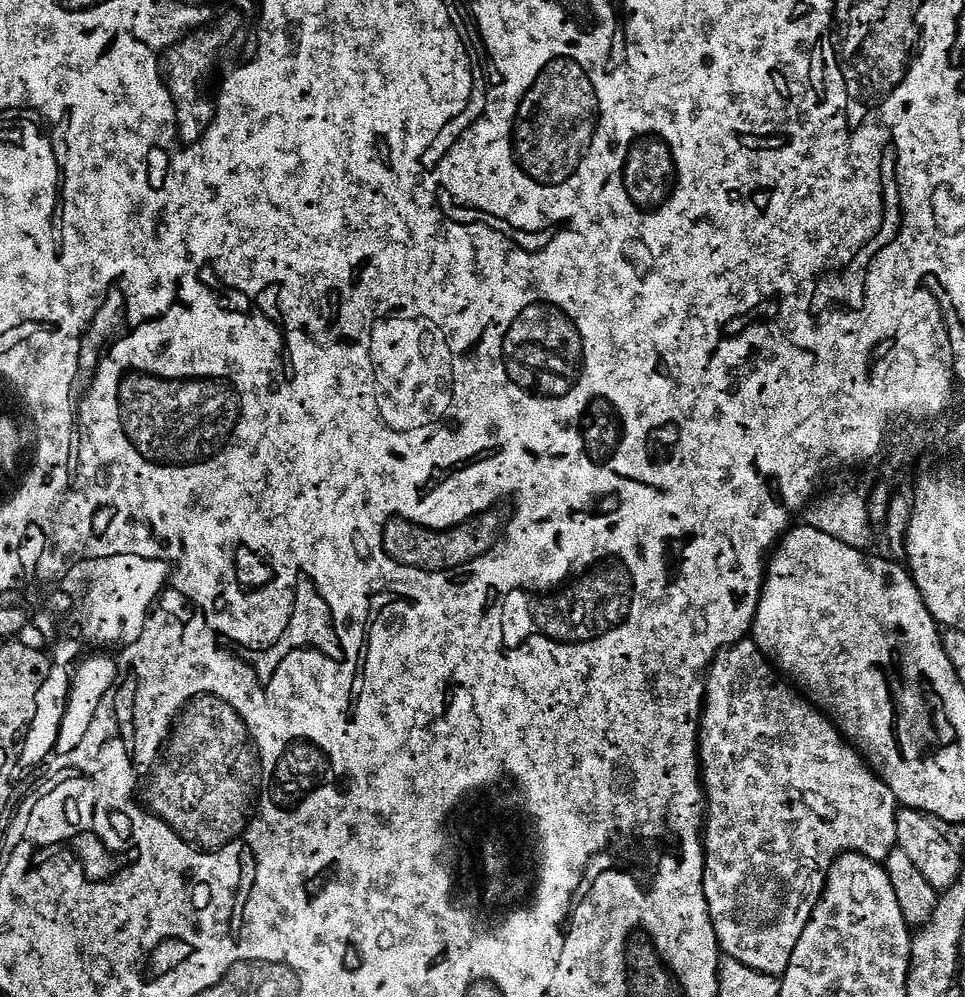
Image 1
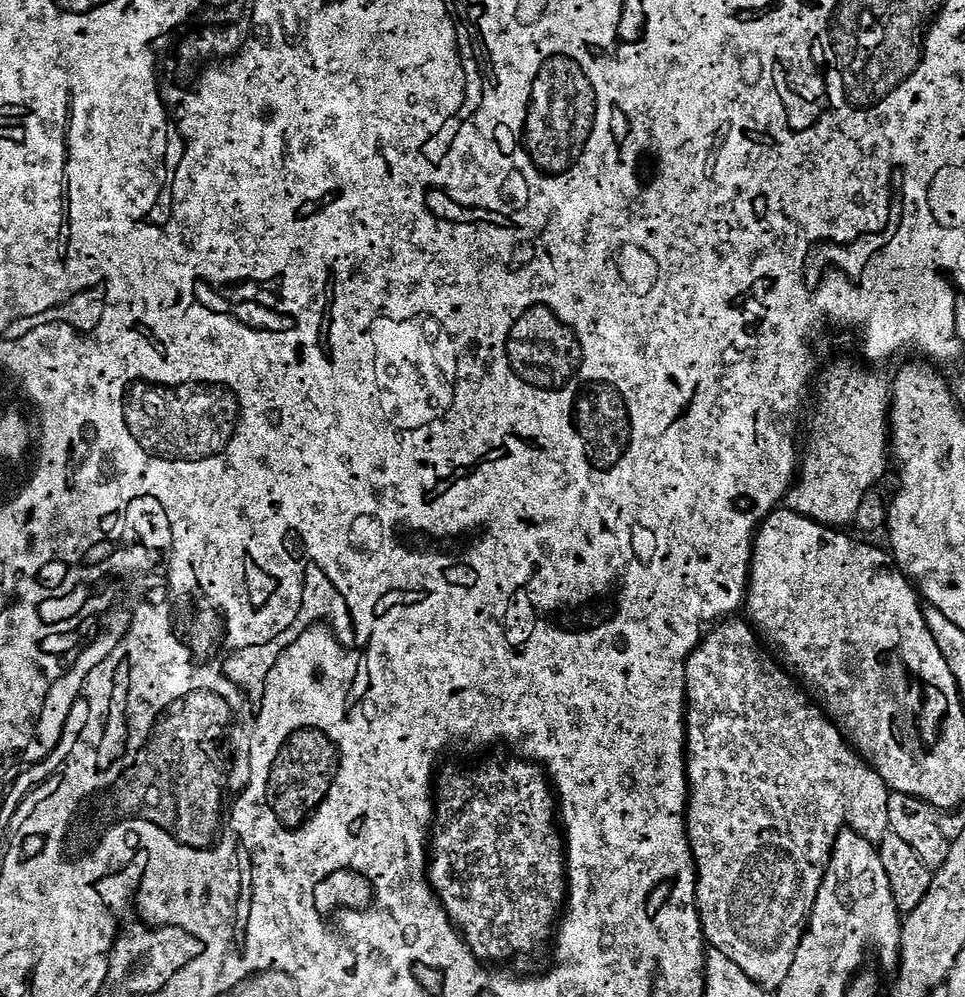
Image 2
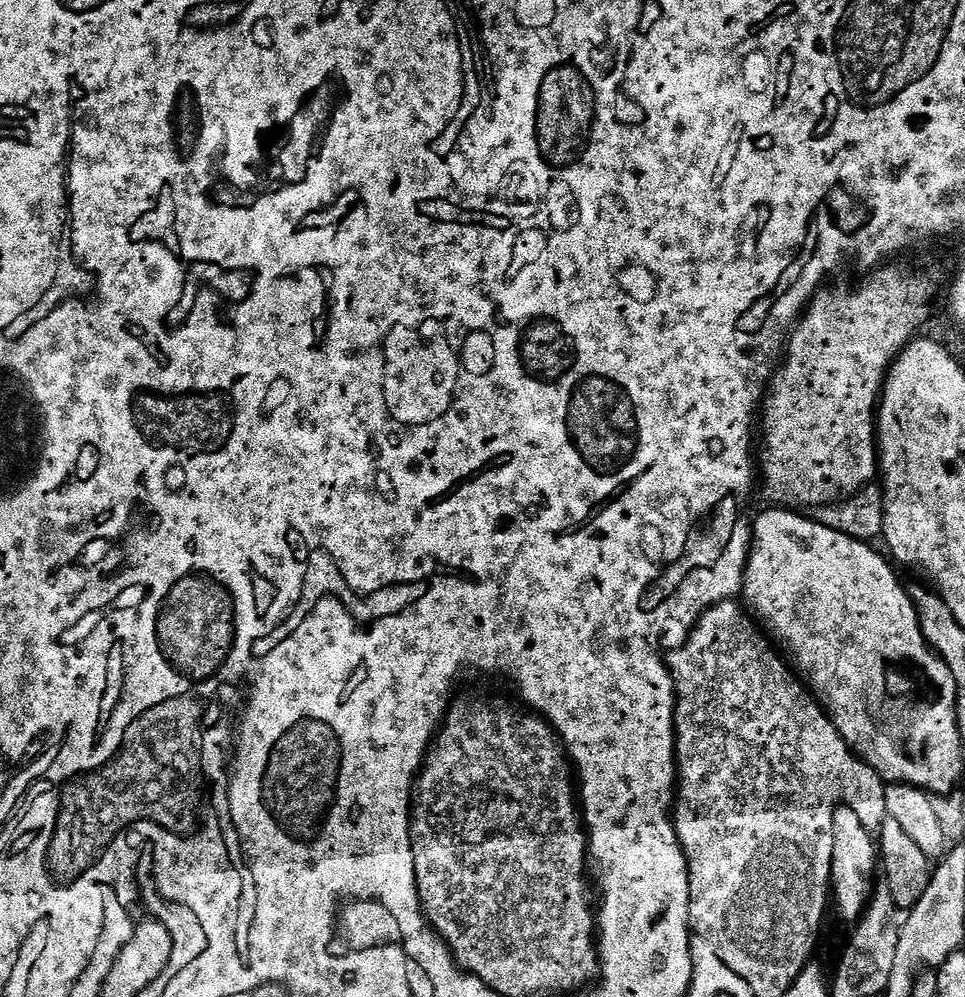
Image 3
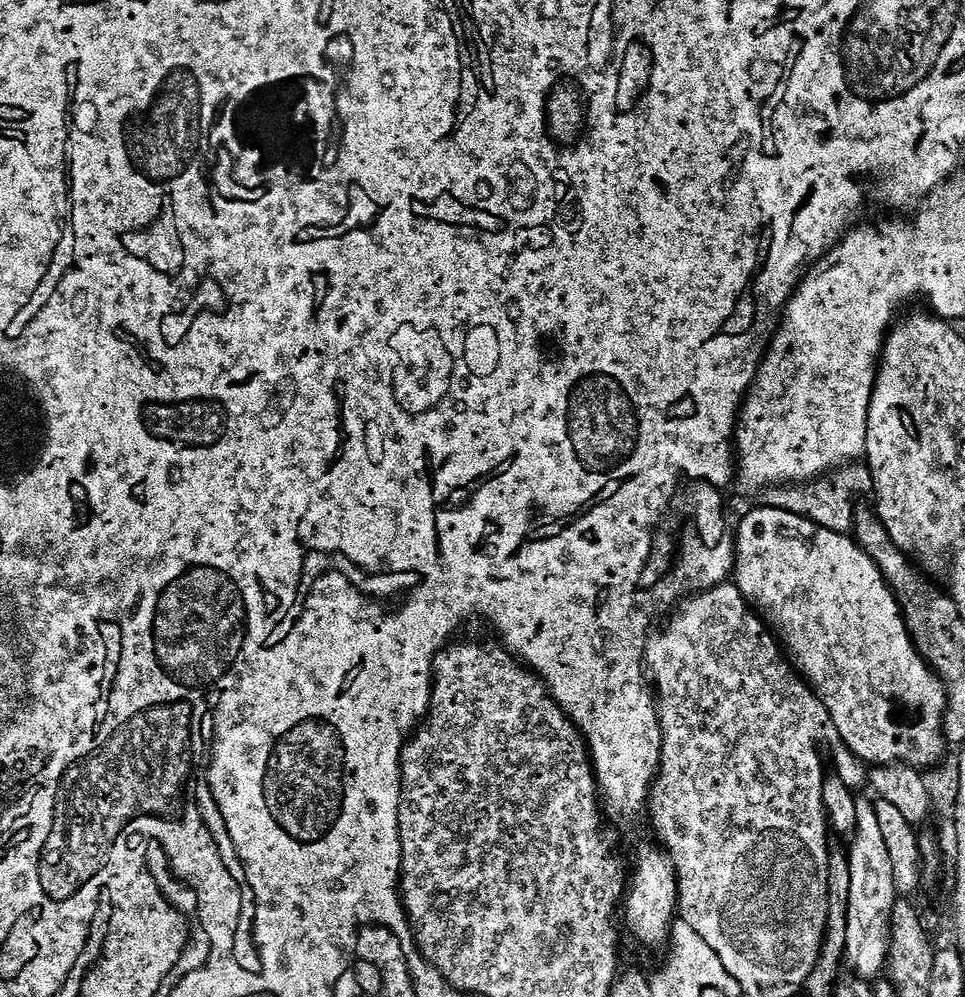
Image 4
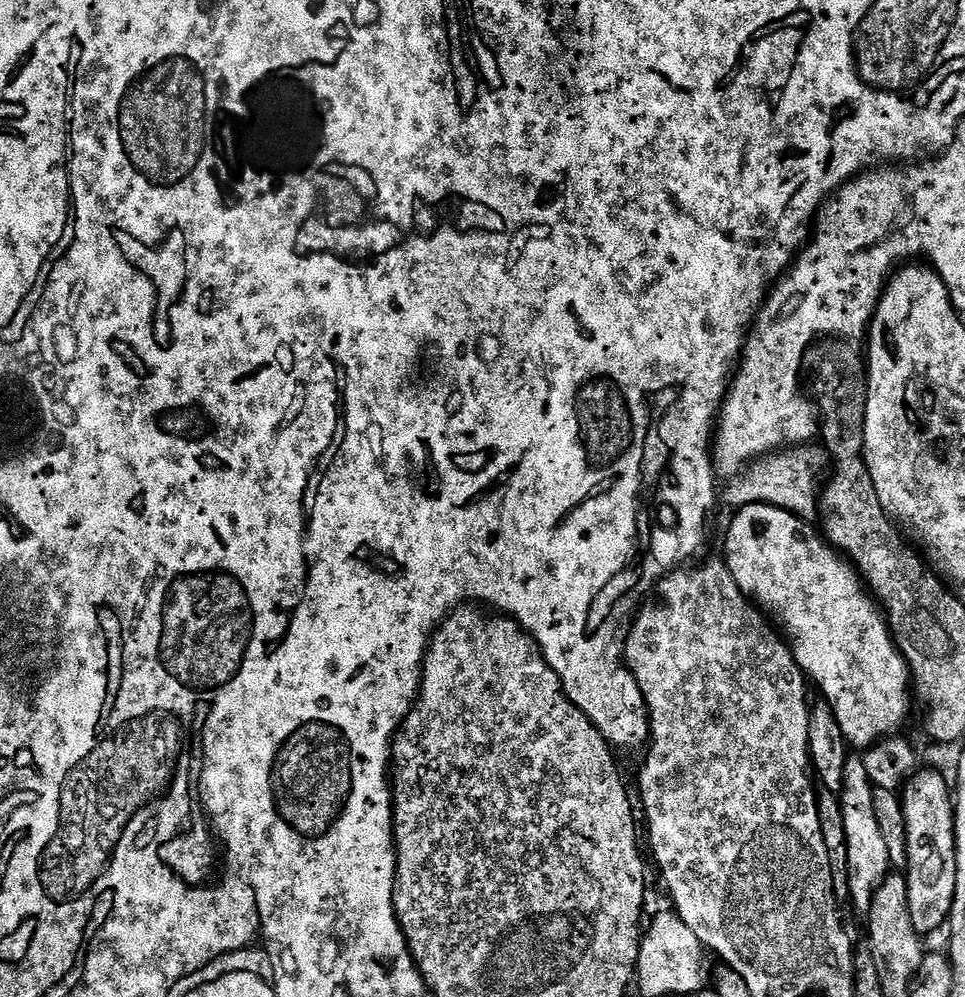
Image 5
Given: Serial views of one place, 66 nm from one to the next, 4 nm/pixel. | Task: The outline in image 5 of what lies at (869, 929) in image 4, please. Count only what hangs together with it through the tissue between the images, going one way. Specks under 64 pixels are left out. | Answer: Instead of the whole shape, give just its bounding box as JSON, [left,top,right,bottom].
[838,755,890,912]

